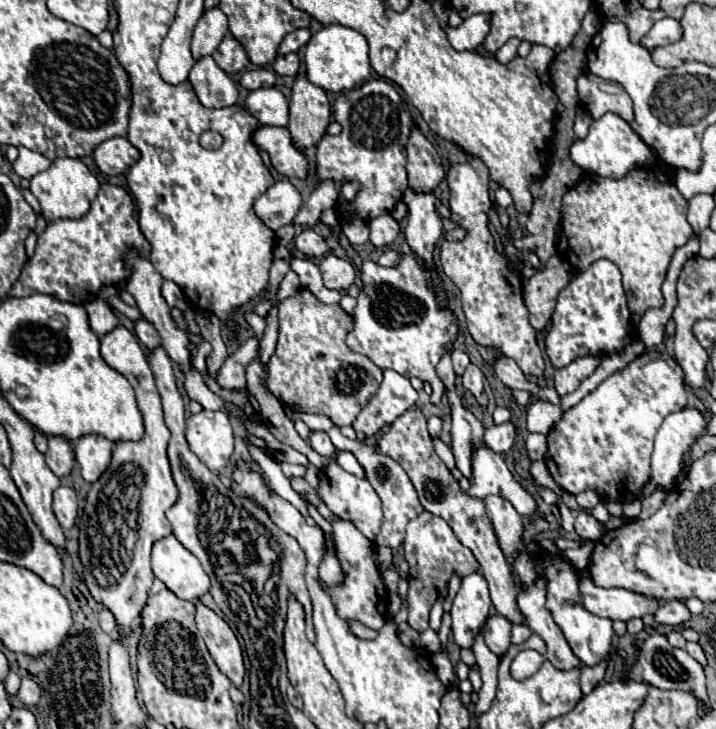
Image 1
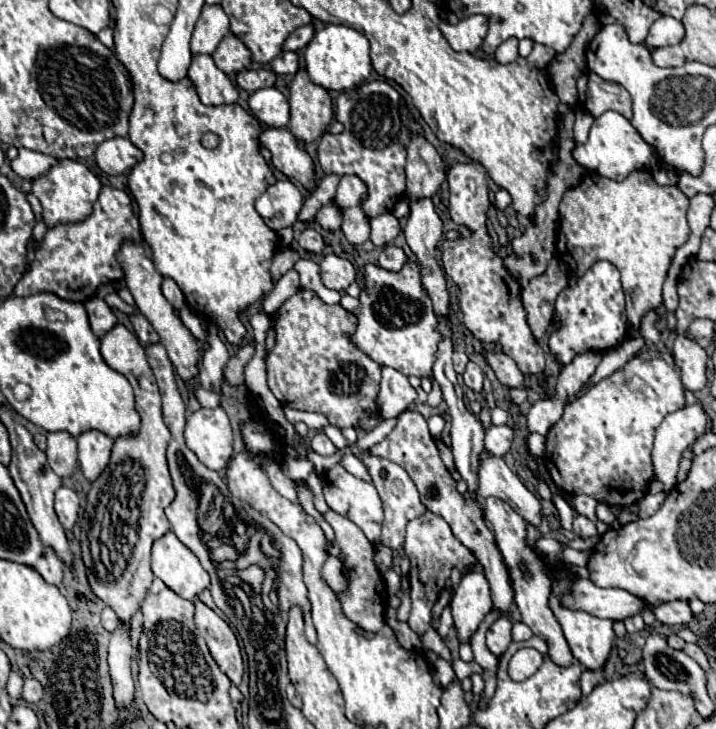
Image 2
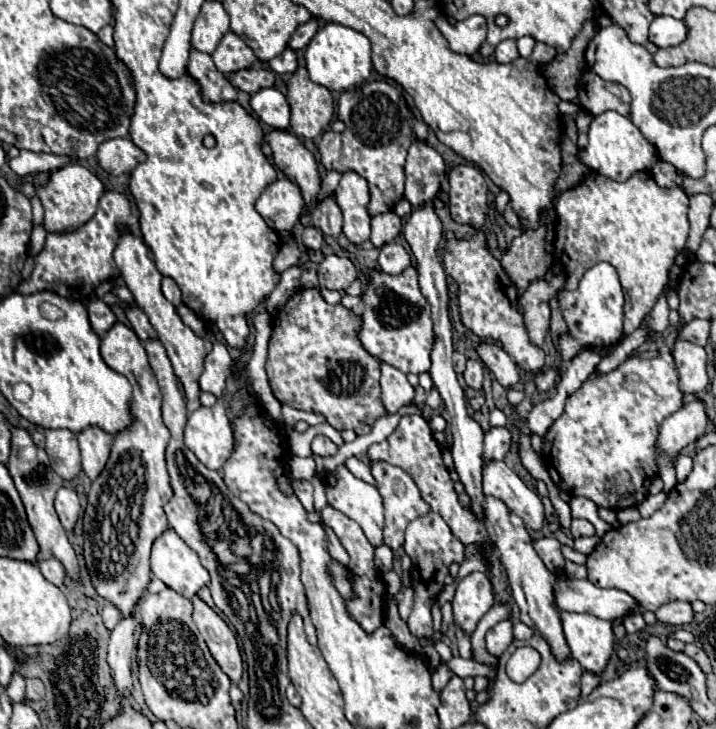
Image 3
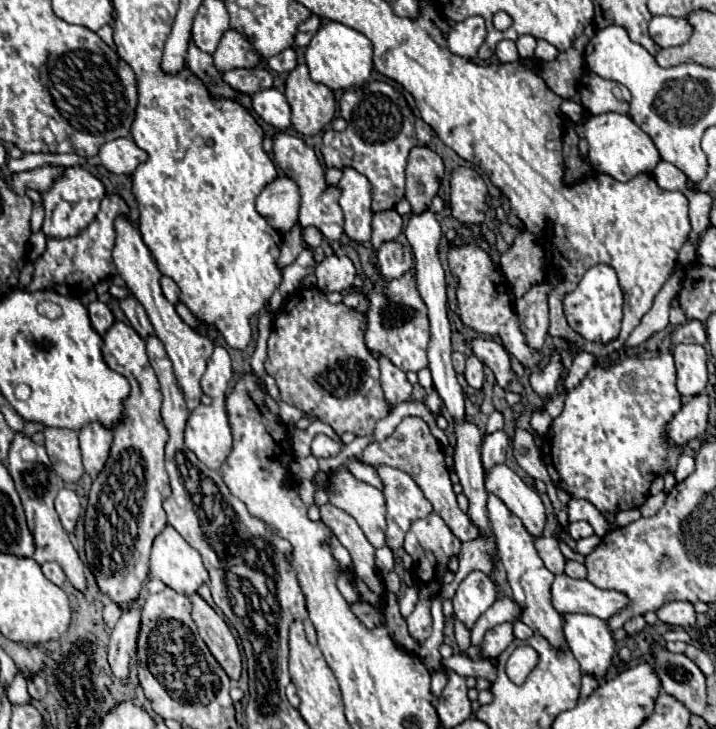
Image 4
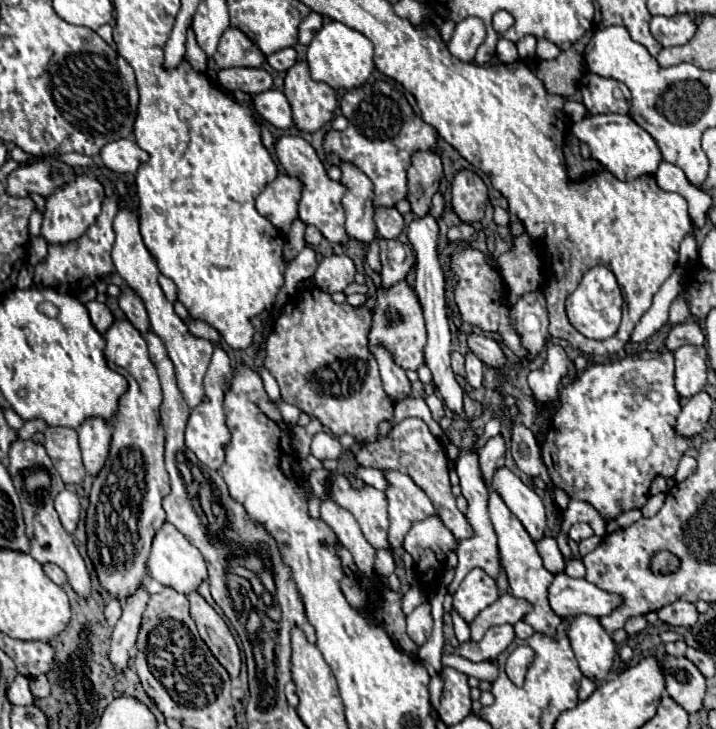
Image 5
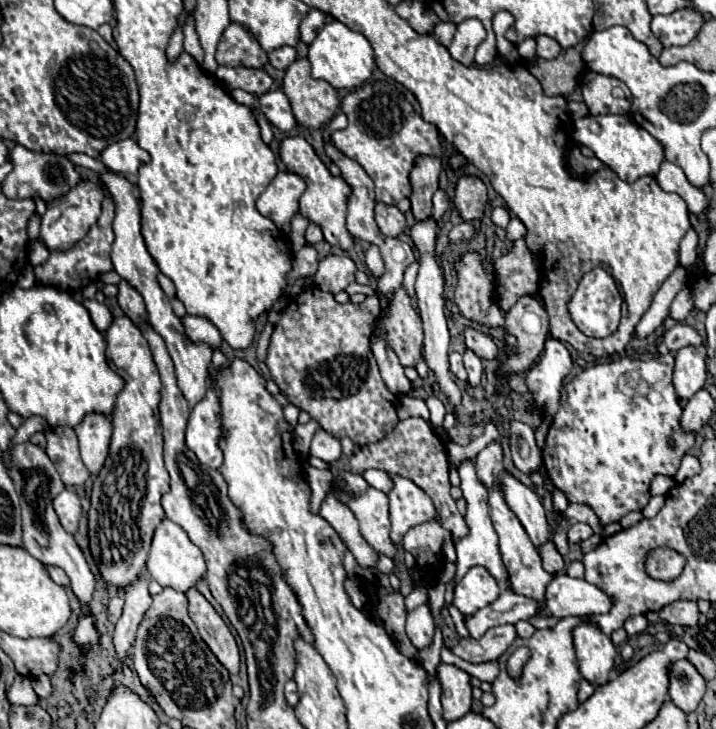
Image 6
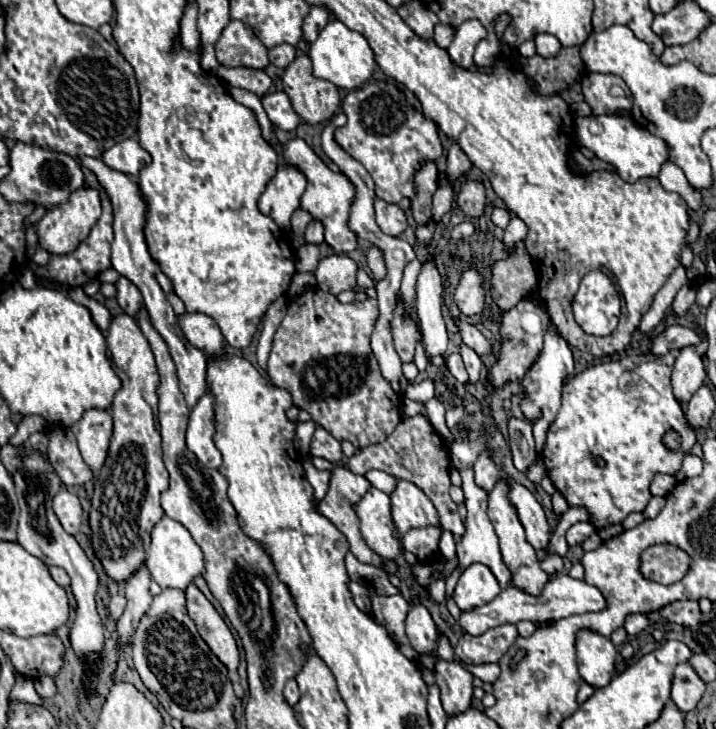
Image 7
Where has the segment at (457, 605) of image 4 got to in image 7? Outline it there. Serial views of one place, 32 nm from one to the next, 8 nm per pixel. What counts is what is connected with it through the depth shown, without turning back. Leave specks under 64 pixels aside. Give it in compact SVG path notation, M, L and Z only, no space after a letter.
M484 564L468 566L454 590L454 602L462 612L480 608L492 602L496 596L498 596L498 580Z

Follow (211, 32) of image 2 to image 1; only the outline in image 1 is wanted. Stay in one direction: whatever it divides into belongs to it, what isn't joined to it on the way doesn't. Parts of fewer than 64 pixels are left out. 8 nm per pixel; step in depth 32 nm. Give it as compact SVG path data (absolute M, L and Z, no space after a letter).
M214 8L208 10L196 24L194 36L192 36L192 58L200 60L204 56L210 56L222 38L228 34L228 20L226 16Z

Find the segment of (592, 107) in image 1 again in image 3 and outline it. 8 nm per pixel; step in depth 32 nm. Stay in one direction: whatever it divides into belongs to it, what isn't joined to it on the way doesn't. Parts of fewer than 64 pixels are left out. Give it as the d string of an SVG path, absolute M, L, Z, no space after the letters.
M586 72L578 80L578 94L580 94L580 106L592 116L598 116L608 110L620 112L622 116L630 116L628 90L616 82L602 80L594 72Z

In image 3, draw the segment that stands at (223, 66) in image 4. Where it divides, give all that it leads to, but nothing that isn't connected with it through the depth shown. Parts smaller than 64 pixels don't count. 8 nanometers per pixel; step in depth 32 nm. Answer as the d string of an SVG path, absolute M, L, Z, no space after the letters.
M228 32L220 40L220 44L218 44L216 52L212 54L212 58L214 58L216 68L224 74L232 74L232 72L250 68L256 62L252 50L234 32Z

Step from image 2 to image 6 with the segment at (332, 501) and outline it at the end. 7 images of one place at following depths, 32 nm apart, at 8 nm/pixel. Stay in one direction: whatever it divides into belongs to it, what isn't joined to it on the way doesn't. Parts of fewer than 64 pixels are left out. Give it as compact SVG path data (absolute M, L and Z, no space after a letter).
M368 488L356 498L346 492L340 492L340 500L354 512L366 542L374 550L392 558L396 554L396 546L390 542L390 536L388 536L390 534L388 496L376 488Z

